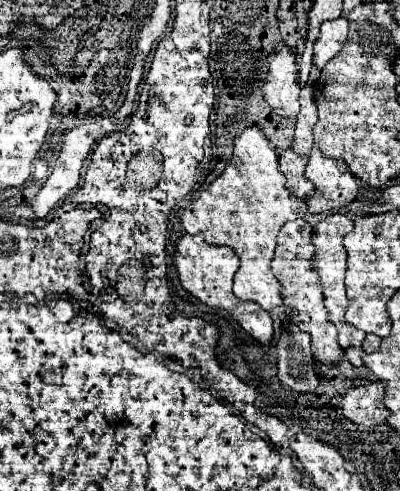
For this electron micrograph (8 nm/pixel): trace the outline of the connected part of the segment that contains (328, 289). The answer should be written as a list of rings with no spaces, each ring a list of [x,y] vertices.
[[[329,215],[325,217],[323,221],[319,221],[315,225],[315,233],[313,233],[313,247],[315,247],[315,257],[313,257],[313,265],[315,269],[321,273],[321,285],[323,285],[323,297],[325,297],[325,309],[329,311],[331,315],[331,323],[337,327],[339,331],[339,345],[341,347],[351,347],[351,345],[357,345],[361,347],[363,339],[365,339],[365,333],[361,333],[357,327],[345,323],[343,315],[345,315],[345,309],[347,309],[347,297],[345,297],[345,285],[343,285],[343,279],[345,279],[345,259],[347,259],[347,253],[345,253],[345,247],[343,247],[343,237],[353,229],[353,221],[351,217],[347,215]]]

